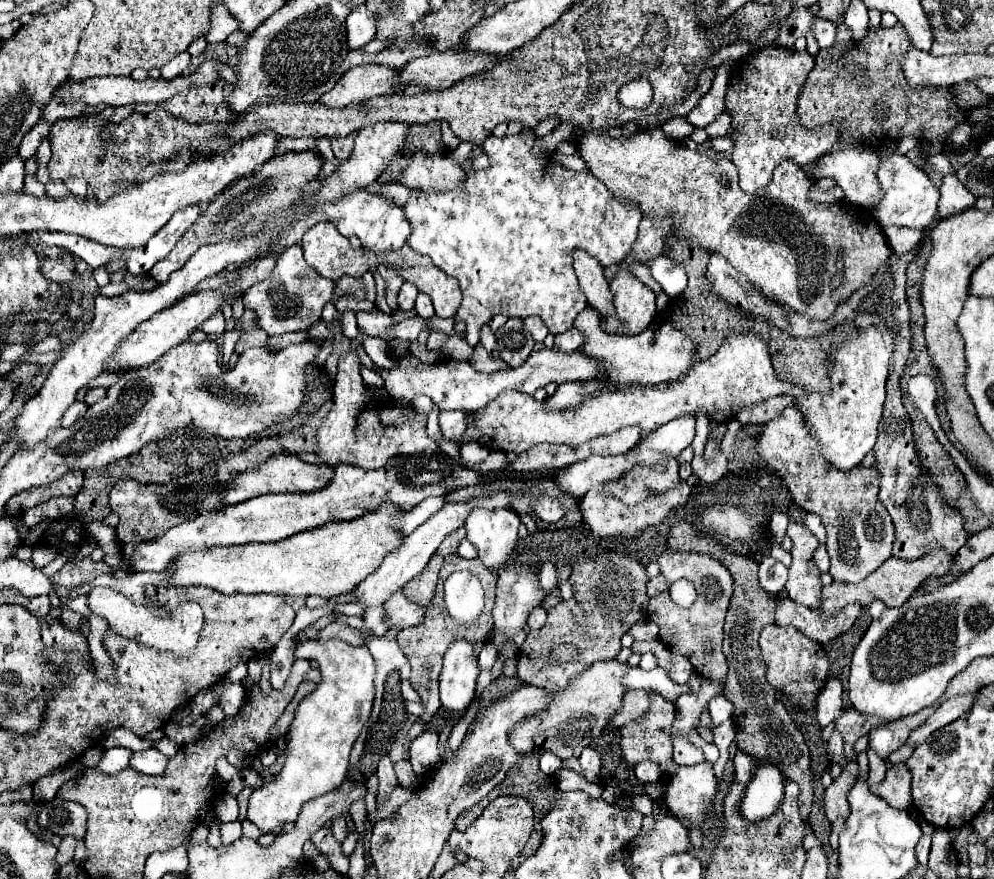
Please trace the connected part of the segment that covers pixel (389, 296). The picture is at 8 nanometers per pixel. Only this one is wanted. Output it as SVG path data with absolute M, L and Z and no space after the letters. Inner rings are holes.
M378 265L378 269L376 269L376 271L378 271L378 273L382 275L382 279L386 281L386 301L388 301L388 305L390 305L392 309L398 309L396 295L398 295L398 291L400 291L400 287L402 287L404 279L402 279L402 277L398 277L398 273L396 273L394 269L386 267L386 265Z

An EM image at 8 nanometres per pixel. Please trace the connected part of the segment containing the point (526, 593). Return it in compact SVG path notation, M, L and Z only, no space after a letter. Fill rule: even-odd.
M504 569L500 571L496 583L496 603L492 609L494 629L502 631L506 637L512 637L516 631L524 629L530 609L538 607L548 595L540 587L538 573L534 569Z

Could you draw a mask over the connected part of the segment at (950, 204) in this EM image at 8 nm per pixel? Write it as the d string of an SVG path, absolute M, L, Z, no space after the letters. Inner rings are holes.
M950 173L942 179L940 201L938 201L940 219L946 219L964 209L970 209L974 205L974 201L976 201L976 197L962 185L961 181L958 181L956 173Z

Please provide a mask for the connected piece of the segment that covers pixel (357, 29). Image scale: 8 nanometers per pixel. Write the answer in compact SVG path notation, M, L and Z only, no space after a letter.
M366 5L354 7L352 13L346 17L346 33L350 49L360 49L372 39L376 39L376 25L378 19L374 13L368 11Z

